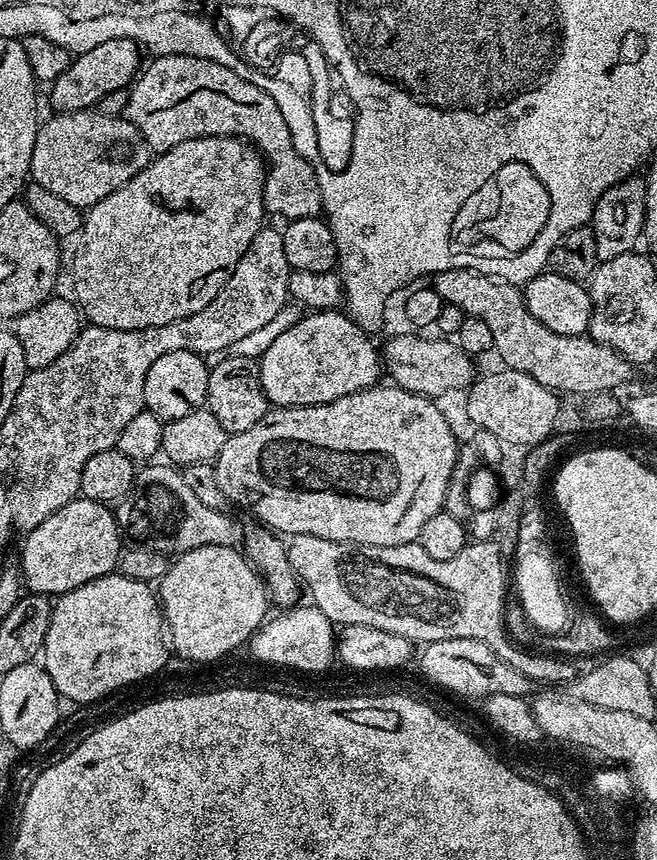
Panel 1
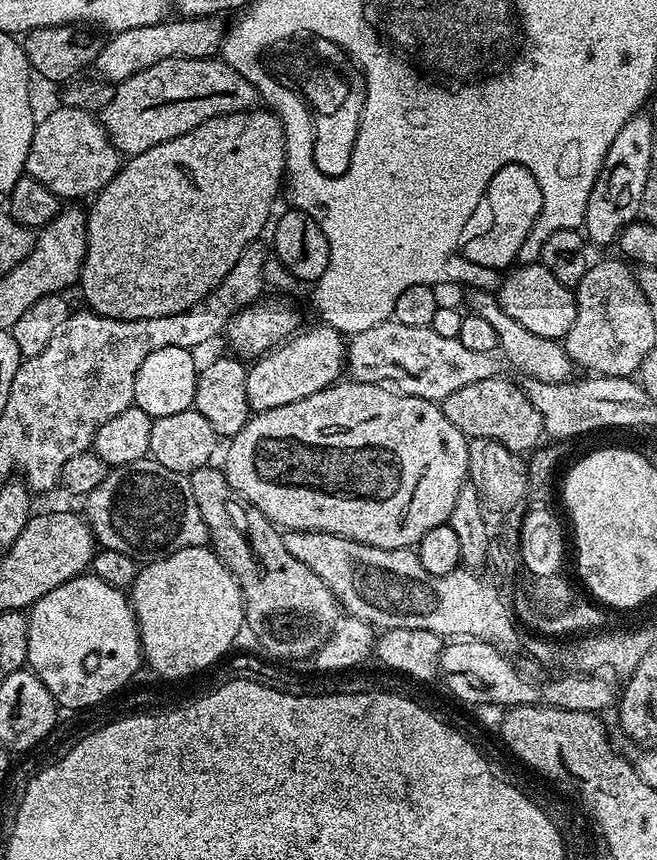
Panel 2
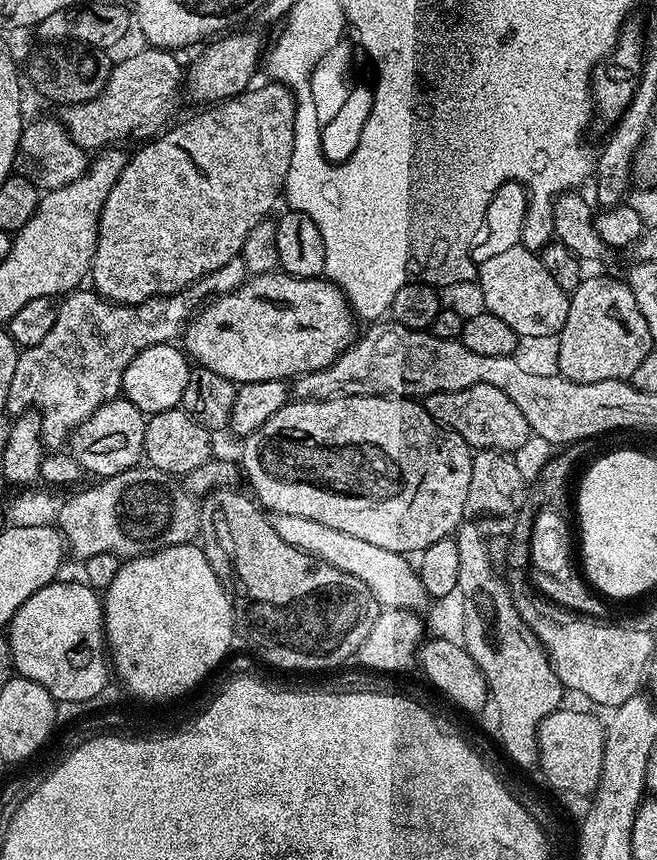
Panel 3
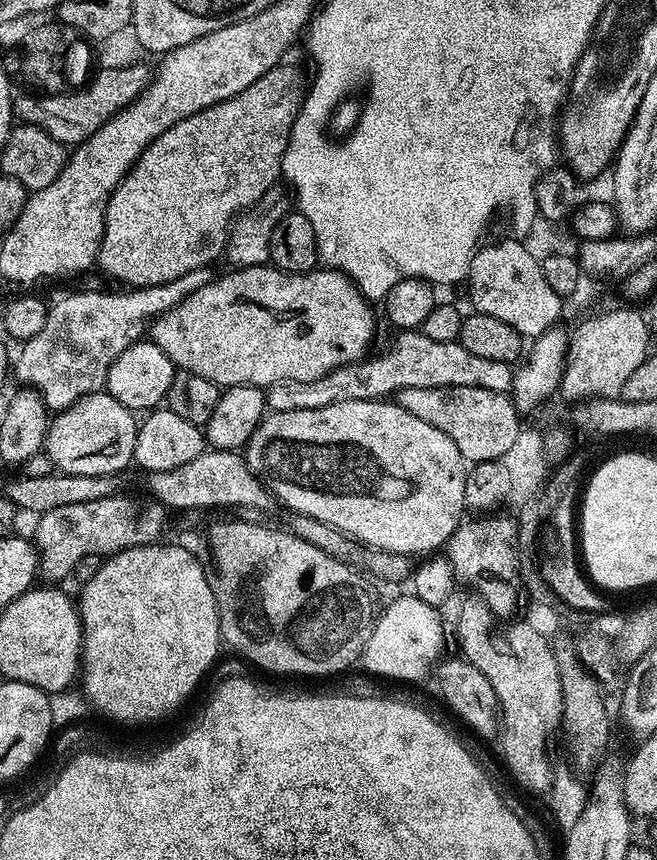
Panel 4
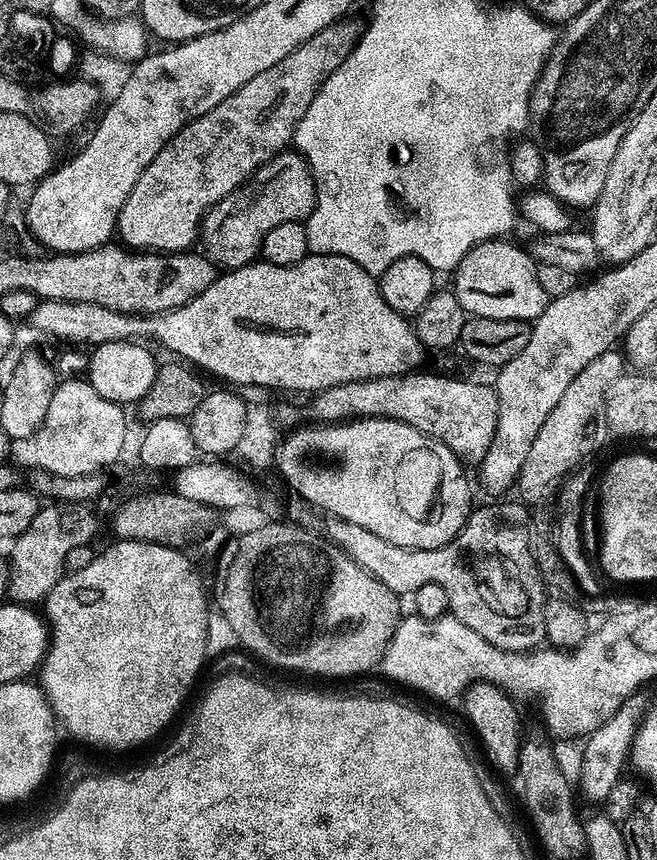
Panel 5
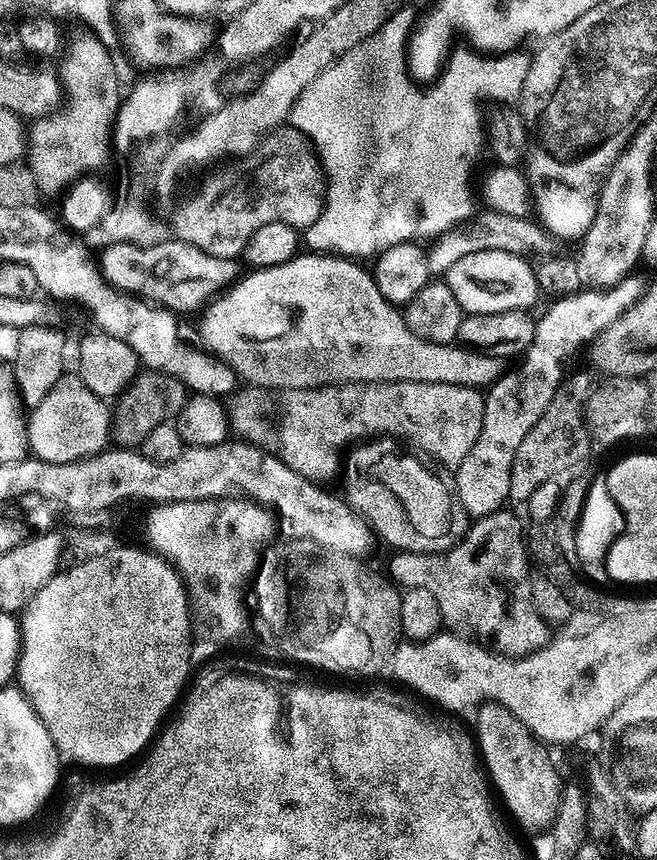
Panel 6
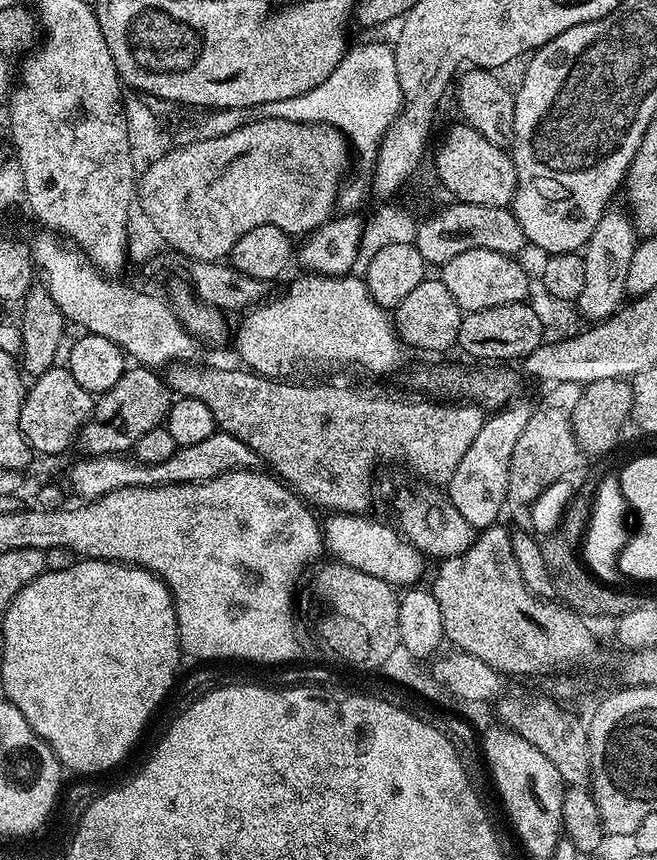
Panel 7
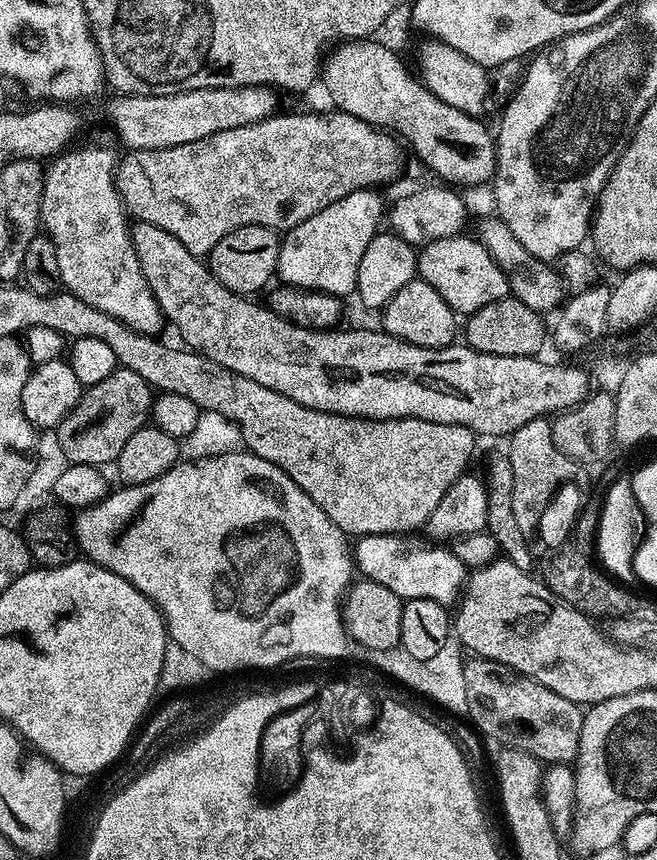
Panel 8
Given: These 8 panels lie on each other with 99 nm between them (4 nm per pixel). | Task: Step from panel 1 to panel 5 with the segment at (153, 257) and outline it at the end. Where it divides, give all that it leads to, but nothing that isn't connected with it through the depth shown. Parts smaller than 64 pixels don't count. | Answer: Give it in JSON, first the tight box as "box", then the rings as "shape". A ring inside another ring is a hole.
{"box":[116,22,357,254],"shape":[[[344,22],[318,30],[314,38],[302,42],[302,46],[286,54],[282,62],[270,66],[270,70],[262,70],[258,78],[250,78],[246,86],[234,90],[230,98],[218,102],[214,110],[206,110],[206,114],[194,118],[194,122],[178,130],[172,141],[162,146],[154,162],[142,170],[138,182],[134,182],[134,190],[130,190],[126,202],[120,208],[116,232],[125,240],[123,243],[129,249],[155,254],[189,251],[195,240],[197,243],[205,214],[218,202],[222,202],[222,198],[237,192],[263,164],[269,164],[293,143],[302,114],[306,114],[310,102],[314,102],[328,75],[338,70],[338,66],[342,66],[342,62],[351,54],[357,39],[357,29],[347,28]]]}

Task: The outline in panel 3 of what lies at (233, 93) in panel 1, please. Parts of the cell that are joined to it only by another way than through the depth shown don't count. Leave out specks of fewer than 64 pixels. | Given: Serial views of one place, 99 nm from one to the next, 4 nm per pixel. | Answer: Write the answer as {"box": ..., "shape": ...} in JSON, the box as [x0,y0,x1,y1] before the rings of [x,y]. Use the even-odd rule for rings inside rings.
{"box":[59,46,182,150],"shape":[[[147,46],[134,58],[117,63],[96,98],[78,105],[66,104],[59,109],[60,123],[74,142],[86,150],[120,146],[131,136],[155,137],[169,123],[168,111],[175,106],[180,92],[182,96],[182,68],[180,72],[180,64],[172,56],[175,55],[171,51]]]}

